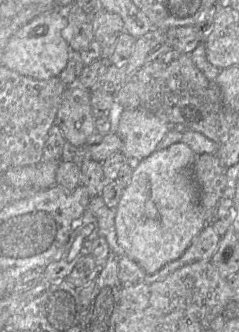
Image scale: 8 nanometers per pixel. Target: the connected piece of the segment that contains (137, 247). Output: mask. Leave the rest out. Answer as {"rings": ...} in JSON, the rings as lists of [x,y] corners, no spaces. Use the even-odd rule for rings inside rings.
{"rings":[[[179,141],[132,162],[131,180],[123,188],[116,207],[116,236],[124,253],[147,274],[178,259],[206,225],[192,173],[195,155],[188,145]]]}

